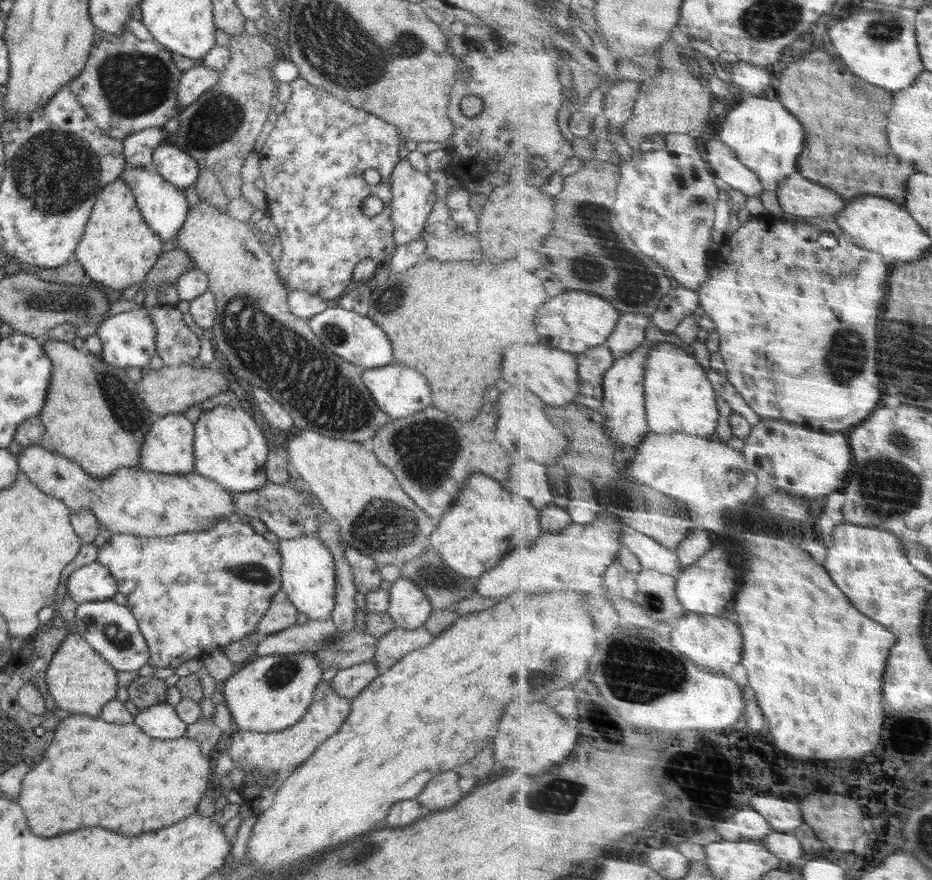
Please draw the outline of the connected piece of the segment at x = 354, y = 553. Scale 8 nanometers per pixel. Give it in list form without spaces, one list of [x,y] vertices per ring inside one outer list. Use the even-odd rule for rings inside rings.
[[[339,536],[343,553],[351,566],[353,582],[358,593],[366,595],[368,592],[380,589],[382,576],[381,565],[373,558],[362,554],[359,549],[352,548],[346,540]]]

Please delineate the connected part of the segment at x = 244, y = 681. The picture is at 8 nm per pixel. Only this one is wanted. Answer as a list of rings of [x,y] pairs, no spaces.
[[[311,652],[255,656],[224,681],[225,705],[242,731],[284,730],[304,717],[323,672],[319,660]]]

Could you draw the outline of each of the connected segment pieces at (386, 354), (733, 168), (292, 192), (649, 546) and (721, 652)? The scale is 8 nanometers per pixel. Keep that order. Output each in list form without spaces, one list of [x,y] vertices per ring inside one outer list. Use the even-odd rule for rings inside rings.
[[[340,306],[328,307],[326,310],[315,314],[309,318],[309,325],[312,332],[316,334],[316,338],[322,344],[348,362],[362,366],[364,369],[378,368],[378,366],[386,366],[390,364],[393,358],[391,342],[388,340],[386,333],[367,317],[367,315],[346,310]]]
[[[721,138],[709,141],[707,155],[709,165],[714,169],[716,176],[731,184],[734,189],[755,197],[760,197],[766,189],[760,175],[742,163],[737,150]]]
[[[298,77],[289,82],[292,97],[286,103],[286,110],[278,115],[272,133],[259,152],[259,170],[265,182],[263,189],[267,196],[267,212],[275,224],[279,245],[275,249],[276,267],[279,276],[290,290],[308,291],[314,296],[333,299],[341,296],[344,288],[352,282],[354,267],[363,260],[372,259],[378,264],[395,252],[393,240],[394,225],[391,221],[390,176],[400,158],[399,131],[382,118],[356,109],[330,95],[319,86]],[[376,169],[382,180],[374,185],[364,181],[364,171]],[[368,196],[376,196],[384,203],[384,210],[370,217],[362,211],[362,202]]]
[[[621,518],[623,543],[640,558],[644,569],[659,570],[668,575],[676,575],[682,571],[681,558],[677,549],[664,546],[658,539],[652,538],[626,524]]]
[[[690,612],[675,622],[671,641],[702,668],[711,668],[727,676],[732,676],[736,664],[740,664],[744,656],[744,634],[739,623],[722,615]]]

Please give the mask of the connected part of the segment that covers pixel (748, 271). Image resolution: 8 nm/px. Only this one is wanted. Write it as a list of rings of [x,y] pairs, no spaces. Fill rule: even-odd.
[[[827,219],[822,223],[819,223],[818,226],[812,226],[811,223],[804,222],[804,224],[800,224],[800,222],[786,222],[786,226],[790,228],[790,232],[786,234],[784,232],[784,238],[782,238],[782,232],[780,230],[776,230],[778,226],[776,224],[768,224],[763,222],[752,222],[751,220],[744,224],[743,227],[740,227],[736,234],[736,242],[738,242],[738,246],[736,244],[732,244],[732,238],[730,238],[730,243],[725,244],[725,246],[721,247],[720,250],[713,258],[713,266],[715,270],[712,270],[712,276],[709,281],[706,281],[704,285],[700,287],[699,293],[701,294],[701,306],[706,310],[706,314],[710,315],[716,324],[718,325],[718,332],[720,334],[720,352],[721,356],[724,358],[725,366],[727,367],[729,381],[732,382],[735,388],[739,391],[739,393],[743,396],[743,398],[747,401],[747,404],[762,418],[775,418],[778,420],[786,420],[790,422],[795,422],[798,424],[808,424],[808,426],[814,426],[814,428],[818,428],[818,430],[830,430],[830,432],[844,432],[844,430],[848,430],[848,428],[854,428],[854,426],[858,426],[858,424],[862,424],[866,418],[870,418],[872,416],[872,412],[878,408],[878,404],[880,404],[880,400],[882,400],[882,388],[880,388],[880,368],[878,368],[878,324],[880,324],[880,314],[884,312],[882,308],[884,308],[884,302],[886,302],[886,294],[888,294],[888,280],[890,280],[890,266],[888,266],[888,262],[886,262],[886,258],[883,254],[876,252],[874,250],[870,250],[864,246],[860,246],[856,244],[852,237],[848,237],[846,231],[837,223],[835,219]],[[824,234],[832,234],[834,235],[839,244],[834,248],[823,248],[818,242],[818,238]],[[780,244],[794,244],[796,246],[796,250],[798,252],[750,252],[750,250],[742,250],[742,246],[744,248],[752,248],[752,250],[760,250],[760,248],[776,248],[776,246],[780,246]]]

